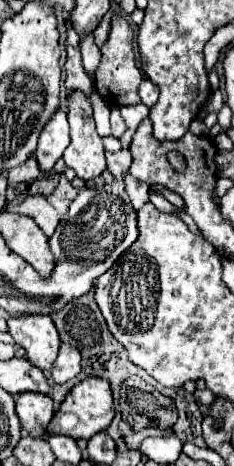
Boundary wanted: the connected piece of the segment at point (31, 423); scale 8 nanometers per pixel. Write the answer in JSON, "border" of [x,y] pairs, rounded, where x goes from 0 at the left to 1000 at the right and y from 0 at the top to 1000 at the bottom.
{"border":[[[111,841],[68,858],[68,888],[85,914],[145,940],[188,940],[197,918],[231,893],[231,863],[214,850],[162,850],[162,841]]]}

